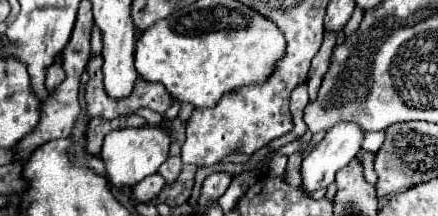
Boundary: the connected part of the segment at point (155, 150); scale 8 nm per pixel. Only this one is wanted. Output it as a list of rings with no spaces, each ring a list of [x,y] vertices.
[[[145,124],[141,128],[119,128],[113,130],[105,136],[103,148],[101,148],[101,158],[107,168],[107,176],[113,182],[113,186],[121,188],[123,184],[135,186],[141,182],[145,176],[157,172],[157,168],[167,160],[171,144],[171,130],[163,128],[161,124]]]

